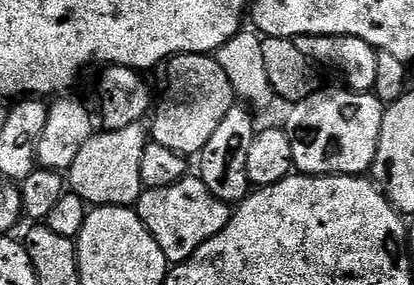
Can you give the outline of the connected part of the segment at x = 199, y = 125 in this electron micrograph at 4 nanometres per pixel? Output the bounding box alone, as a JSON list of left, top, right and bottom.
[153,52,235,158]

